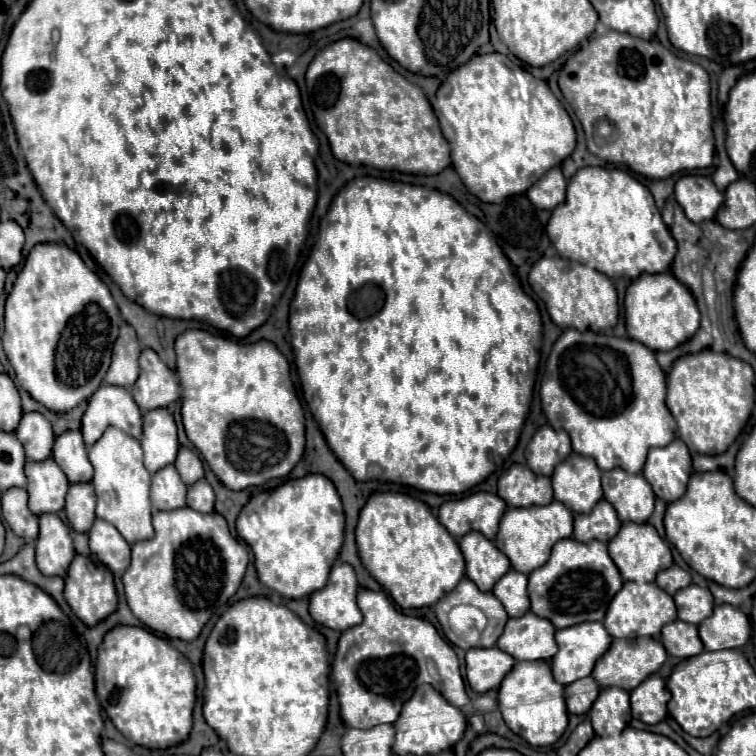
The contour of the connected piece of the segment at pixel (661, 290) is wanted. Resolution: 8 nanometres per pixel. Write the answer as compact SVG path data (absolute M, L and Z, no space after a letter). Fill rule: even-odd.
M669 271L641 273L625 291L627 335L653 351L671 351L699 329L699 309L691 291Z

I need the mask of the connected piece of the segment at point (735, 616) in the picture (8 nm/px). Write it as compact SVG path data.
M731 605L715 607L713 615L699 623L699 637L707 651L743 647L751 635L751 625L745 613Z

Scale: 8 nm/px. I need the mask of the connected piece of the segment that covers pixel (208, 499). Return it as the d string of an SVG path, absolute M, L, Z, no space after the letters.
M201 479L201 481L197 481L195 485L189 487L187 505L191 509L201 511L201 513L211 513L213 511L213 503L215 503L215 495L213 495L211 485L205 479Z

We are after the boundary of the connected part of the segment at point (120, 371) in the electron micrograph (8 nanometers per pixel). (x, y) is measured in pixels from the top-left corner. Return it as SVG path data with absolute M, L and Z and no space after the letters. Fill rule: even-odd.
M123 323L119 327L119 337L115 341L111 367L103 381L129 389L135 383L135 377L139 377L139 353L141 345L137 341L135 329L129 323Z

